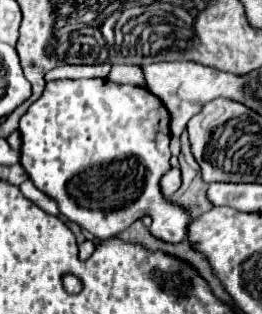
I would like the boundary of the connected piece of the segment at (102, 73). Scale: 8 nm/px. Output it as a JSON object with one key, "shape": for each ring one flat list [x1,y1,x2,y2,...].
{"shape":[[92,64,92,66,58,66,46,72,46,82,58,78,106,78,110,64]]}

